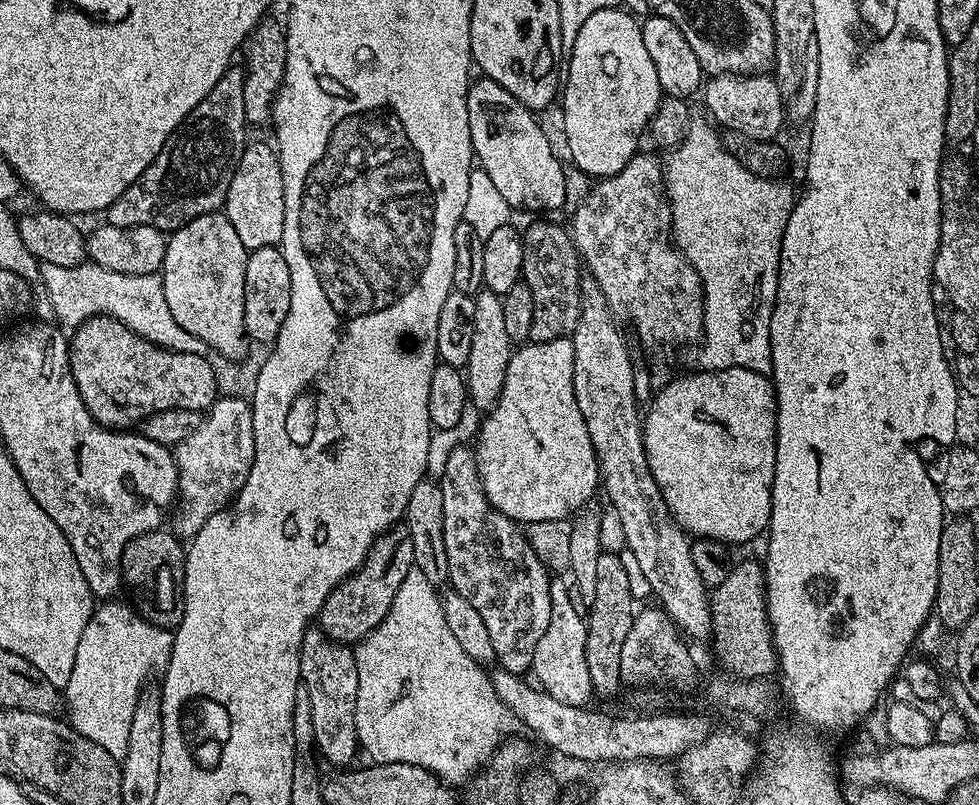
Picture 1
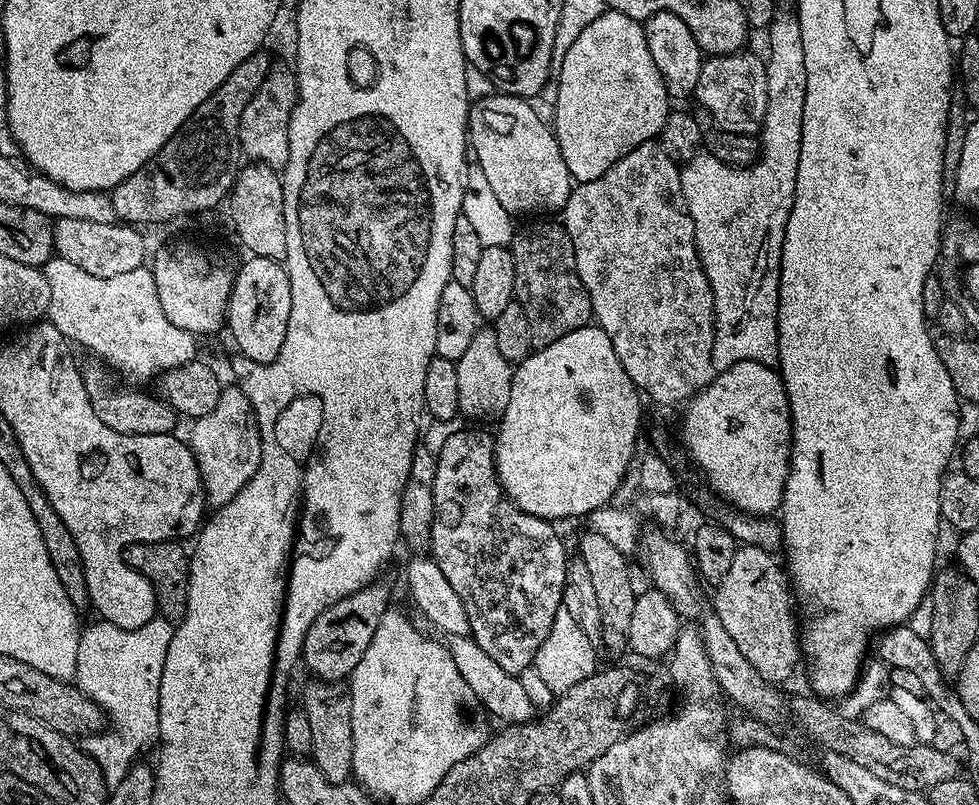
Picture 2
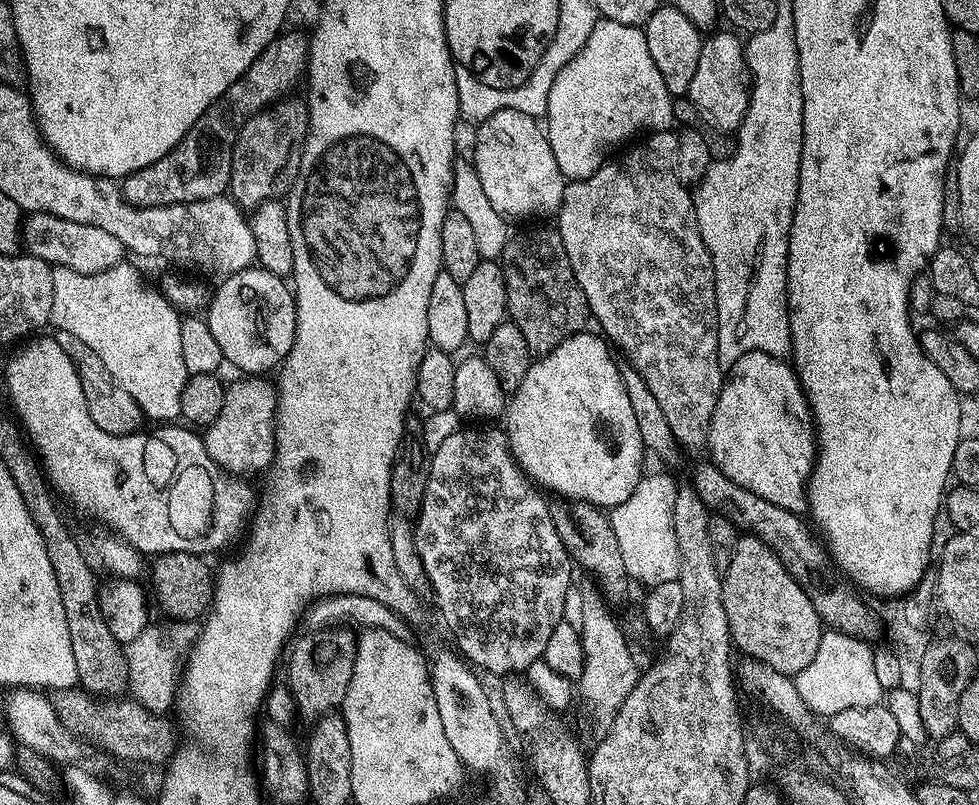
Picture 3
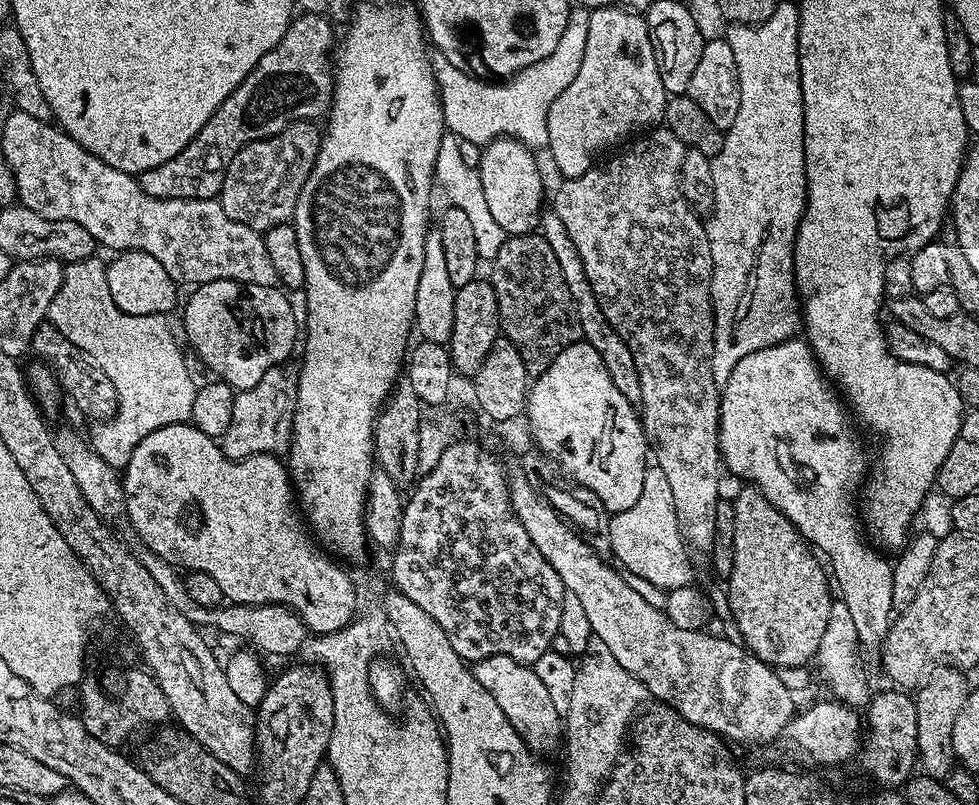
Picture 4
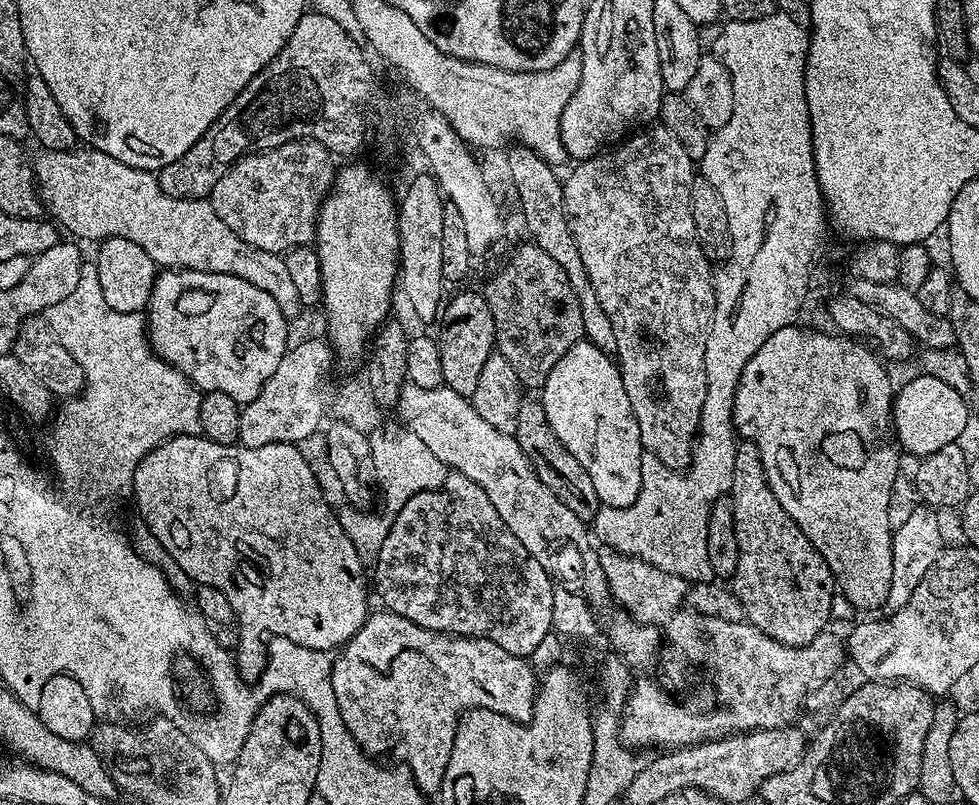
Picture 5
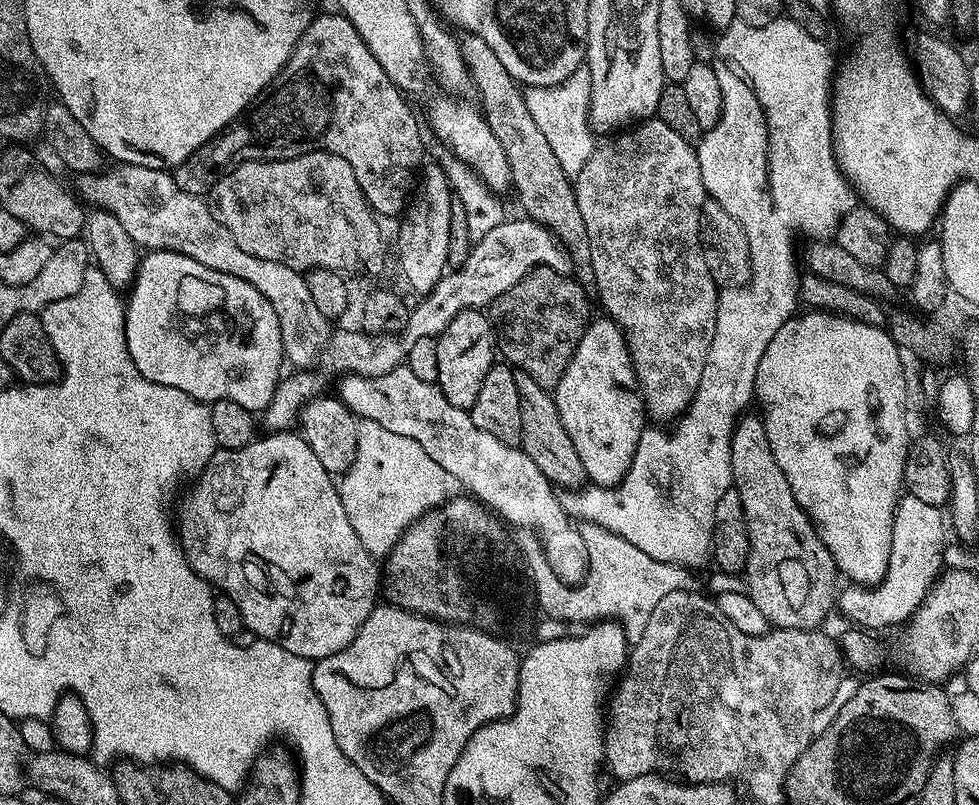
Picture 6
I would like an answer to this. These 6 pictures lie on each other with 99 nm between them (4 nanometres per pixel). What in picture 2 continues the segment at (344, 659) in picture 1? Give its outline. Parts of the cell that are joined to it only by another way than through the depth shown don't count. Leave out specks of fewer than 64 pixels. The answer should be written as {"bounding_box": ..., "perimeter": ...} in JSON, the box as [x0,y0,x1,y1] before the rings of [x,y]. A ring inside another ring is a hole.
{"bounding_box":[304,682,354,783],"perimeter":[[[312,682],[304,692],[304,716],[308,719],[308,736],[312,739],[310,759],[330,782],[345,783],[352,776],[354,738],[352,737],[352,697],[340,682]]]}

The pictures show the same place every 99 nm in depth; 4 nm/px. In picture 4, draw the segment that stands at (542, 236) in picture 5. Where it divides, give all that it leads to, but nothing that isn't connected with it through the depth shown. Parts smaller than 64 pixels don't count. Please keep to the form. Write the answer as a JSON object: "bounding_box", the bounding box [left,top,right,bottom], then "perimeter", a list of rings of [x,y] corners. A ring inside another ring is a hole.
{"bounding_box":[538,210,642,406],"perimeter":[[[554,210],[545,211],[539,217],[538,231],[546,238],[546,242],[550,242],[554,258],[558,258],[558,266],[562,266],[562,278],[566,278],[566,286],[570,290],[580,319],[580,335],[583,343],[598,350],[598,358],[602,358],[602,366],[606,366],[606,374],[610,374],[614,386],[622,393],[622,398],[626,398],[630,406],[639,406],[642,402],[642,382],[638,382],[638,366],[634,366],[634,354],[630,354],[630,346],[626,346],[622,334],[618,334],[618,330],[614,330],[614,326],[606,322],[606,314],[602,314],[602,306],[598,306],[592,288],[588,285],[586,266],[582,266],[582,258],[578,254],[578,249],[574,247],[574,242],[570,242],[570,234],[566,234],[562,218],[558,218]]]}

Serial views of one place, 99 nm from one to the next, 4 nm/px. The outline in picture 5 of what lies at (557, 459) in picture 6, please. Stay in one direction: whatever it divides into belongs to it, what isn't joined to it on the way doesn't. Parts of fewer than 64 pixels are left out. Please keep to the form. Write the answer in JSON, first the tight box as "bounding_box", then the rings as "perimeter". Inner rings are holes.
{"bounding_box":[514,398,602,518],"perimeter":[[[525,398],[520,401],[516,430],[514,433],[518,446],[522,446],[522,454],[532,463],[532,469],[542,478],[542,482],[557,496],[574,514],[581,518],[595,517],[602,505],[598,498],[598,490],[594,490],[594,482],[590,482],[590,474],[582,467],[582,462],[558,442],[558,434],[550,430],[546,422],[546,410],[539,399]]]}

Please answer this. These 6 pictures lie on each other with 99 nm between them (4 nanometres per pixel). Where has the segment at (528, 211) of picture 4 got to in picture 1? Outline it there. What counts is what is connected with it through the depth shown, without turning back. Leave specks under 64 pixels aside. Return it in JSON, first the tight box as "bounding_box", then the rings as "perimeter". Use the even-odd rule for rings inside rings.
{"bounding_box":[467,77,565,210],"perimeter":[[[479,77],[469,85],[467,92],[467,118],[470,119],[470,134],[473,153],[491,179],[501,191],[509,207],[519,210],[554,210],[565,205],[565,174],[545,132],[534,118],[535,113],[527,109],[508,90],[488,77]]]}

